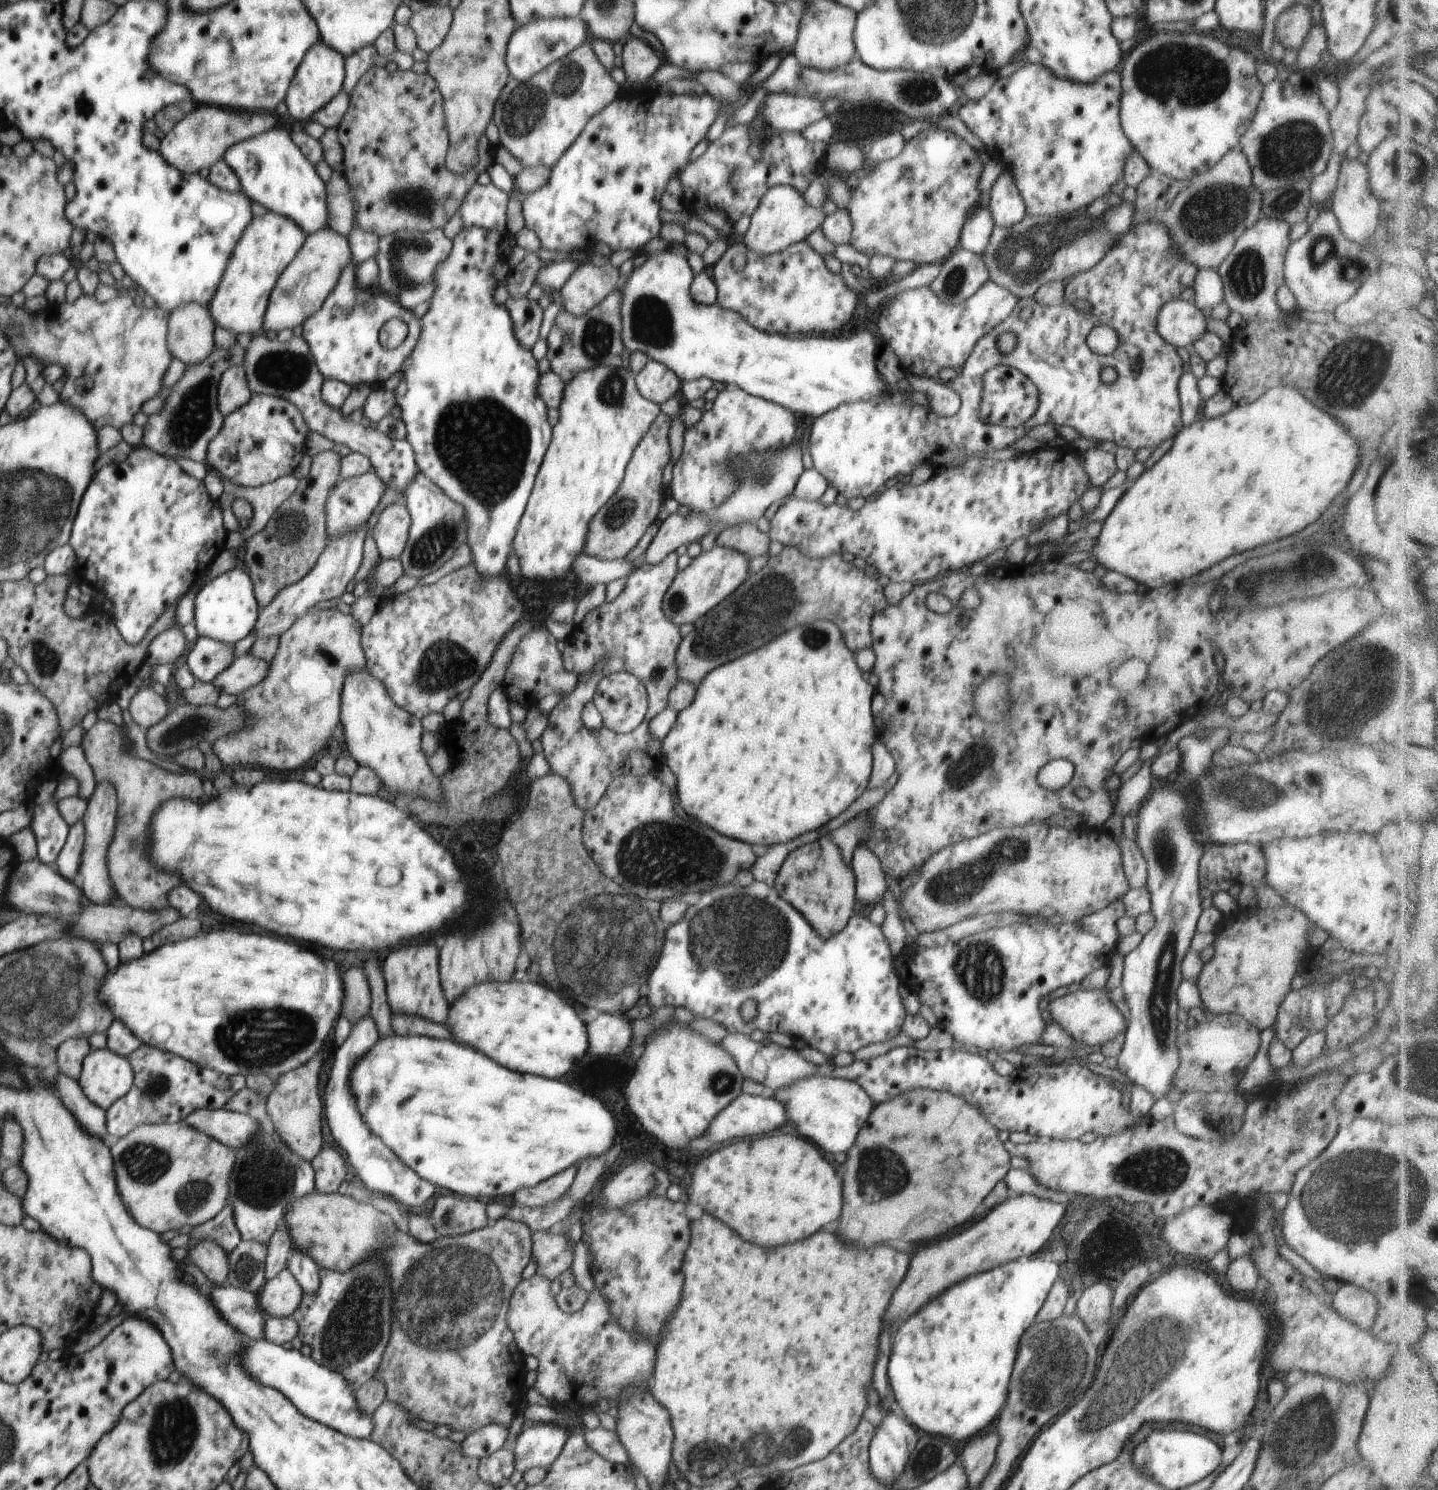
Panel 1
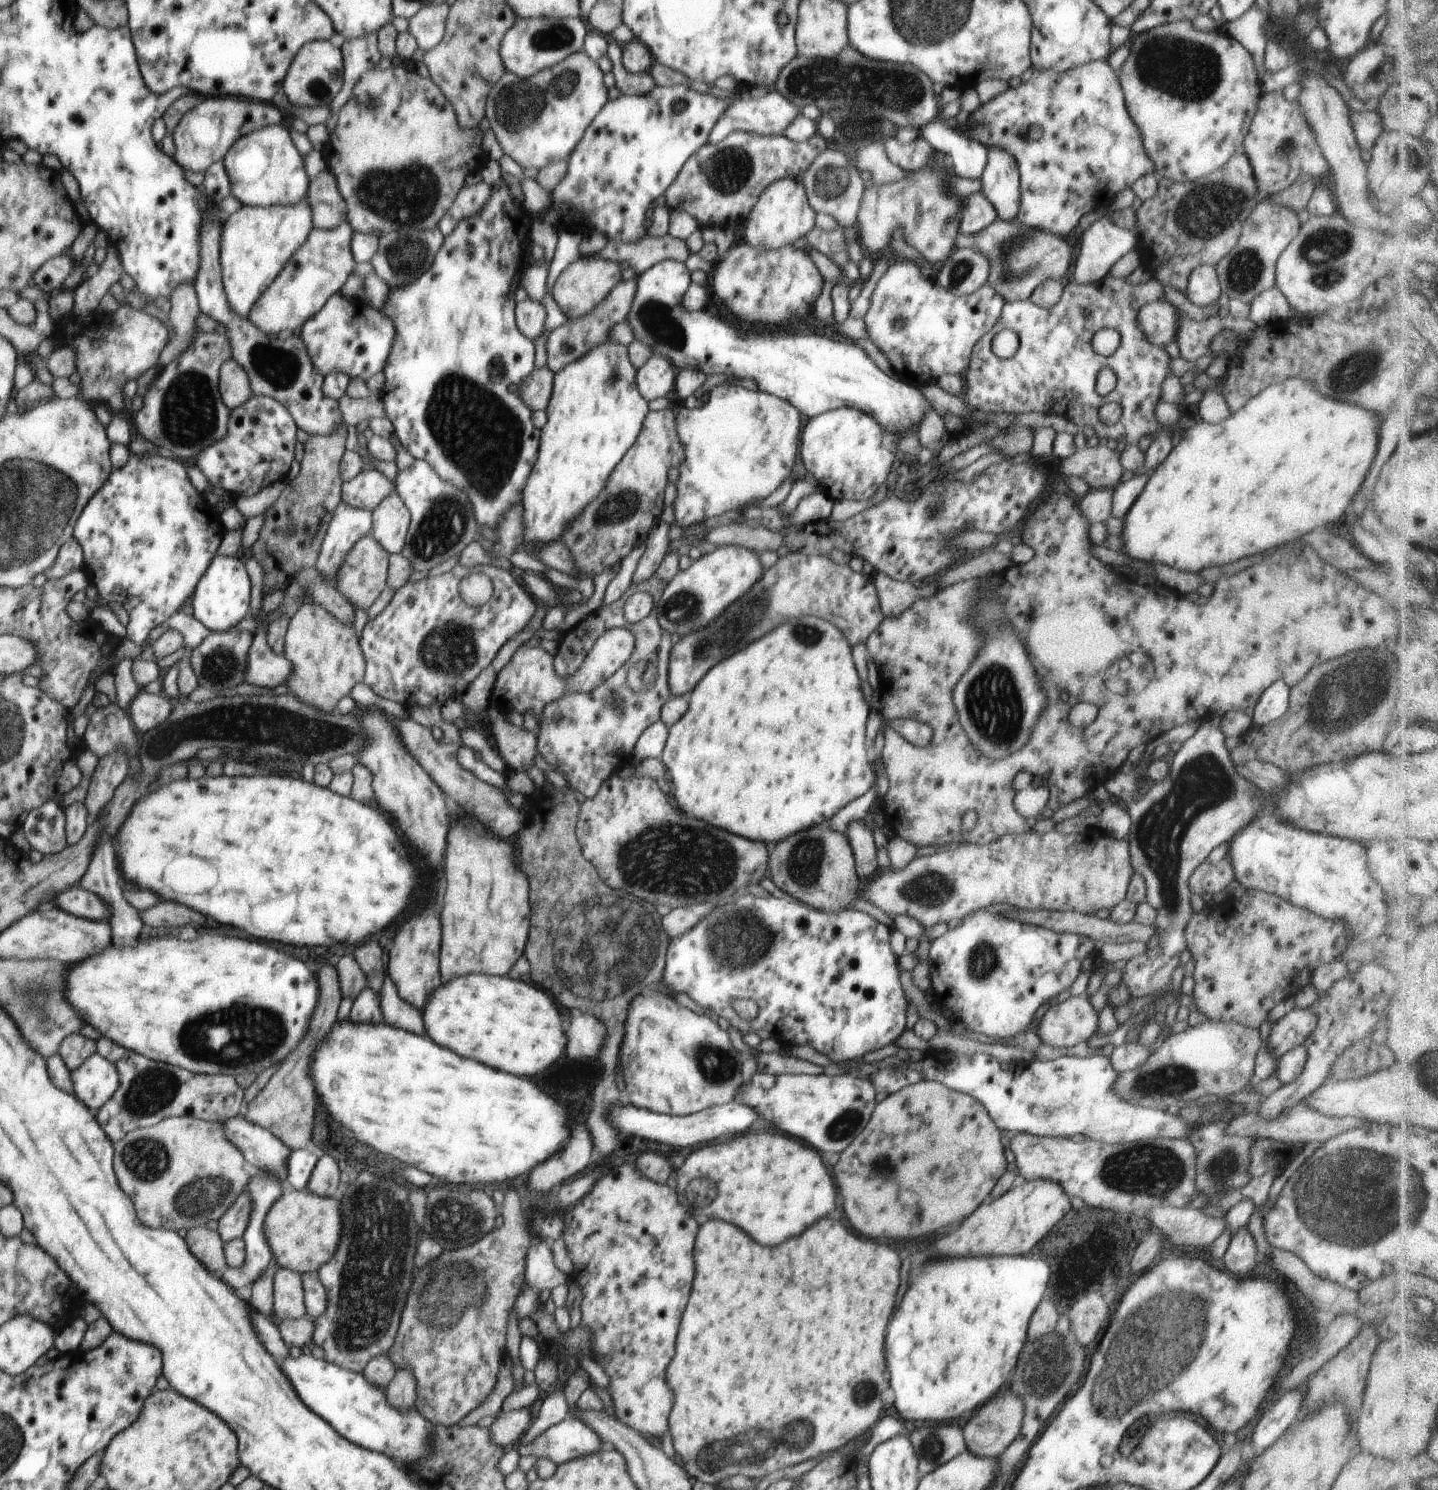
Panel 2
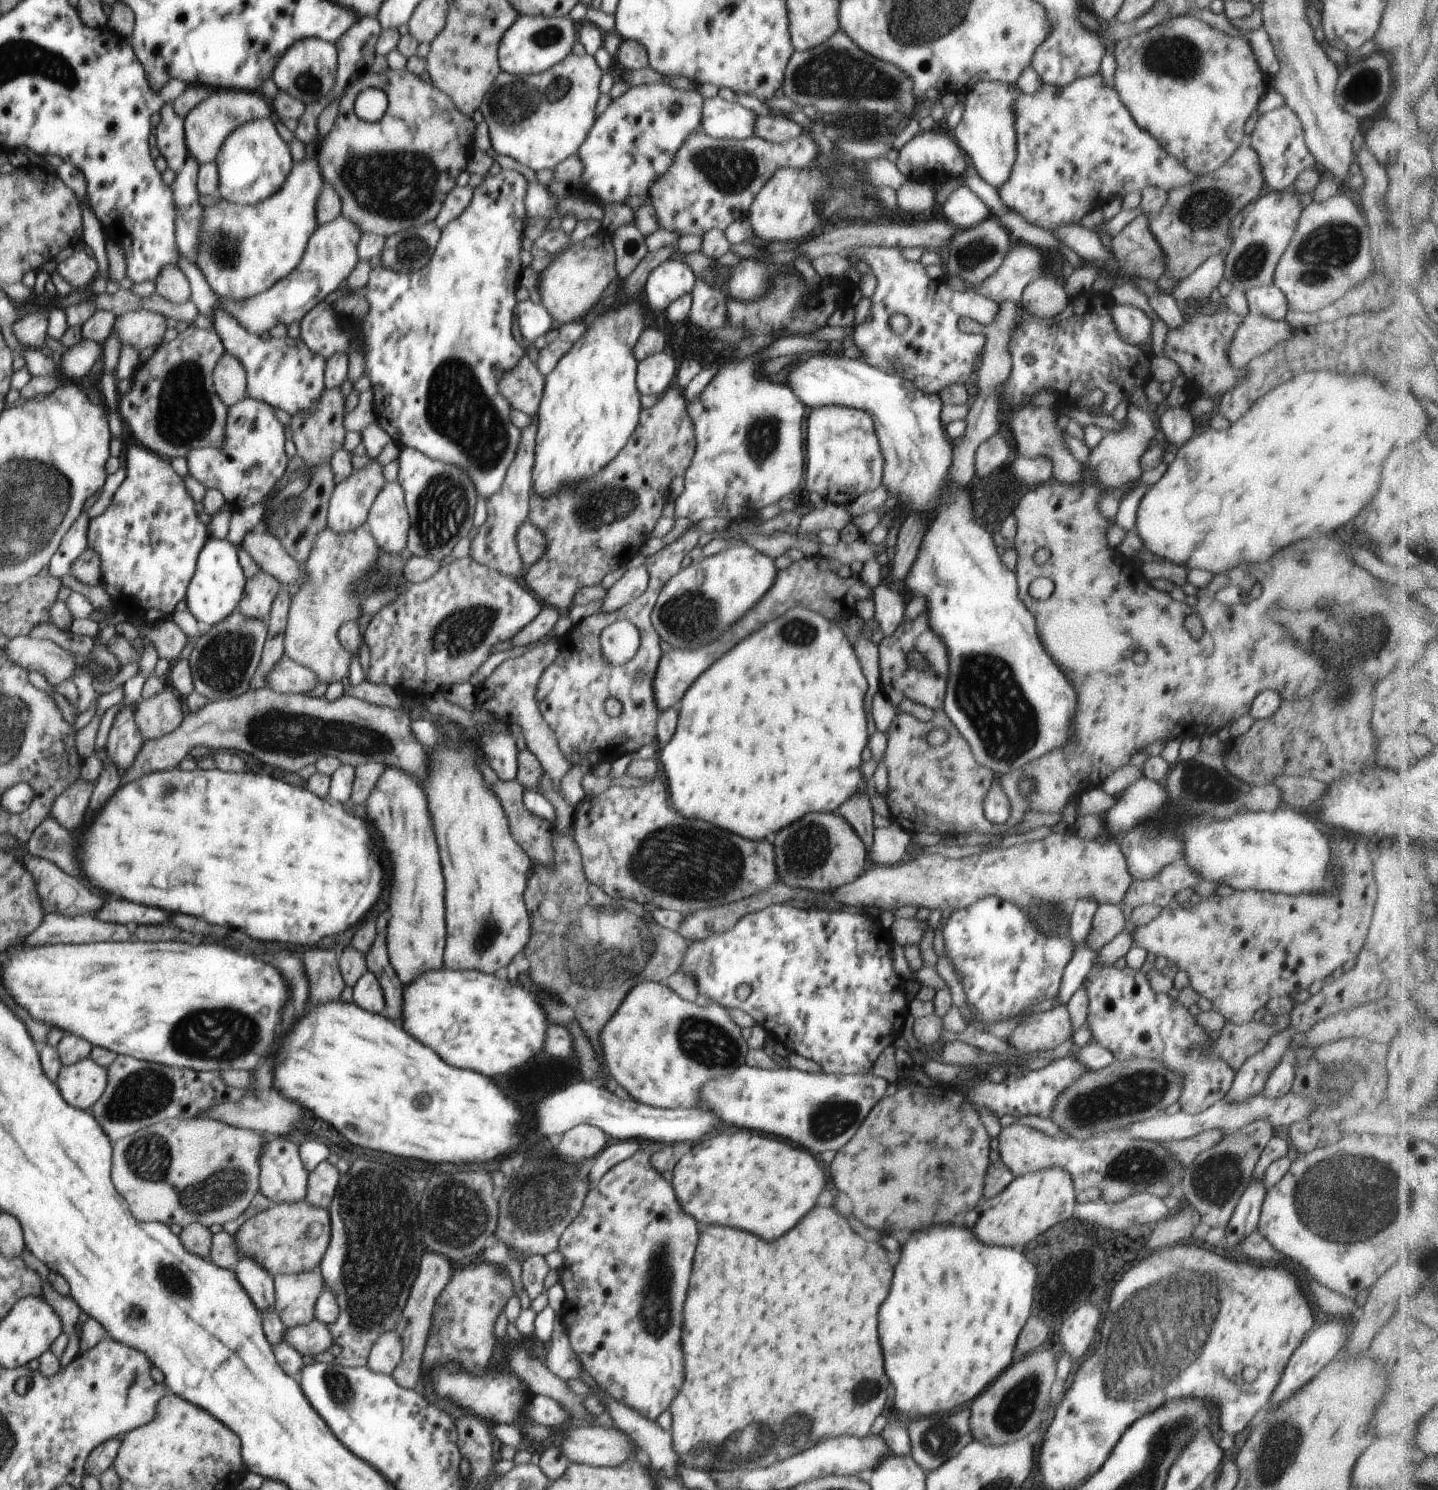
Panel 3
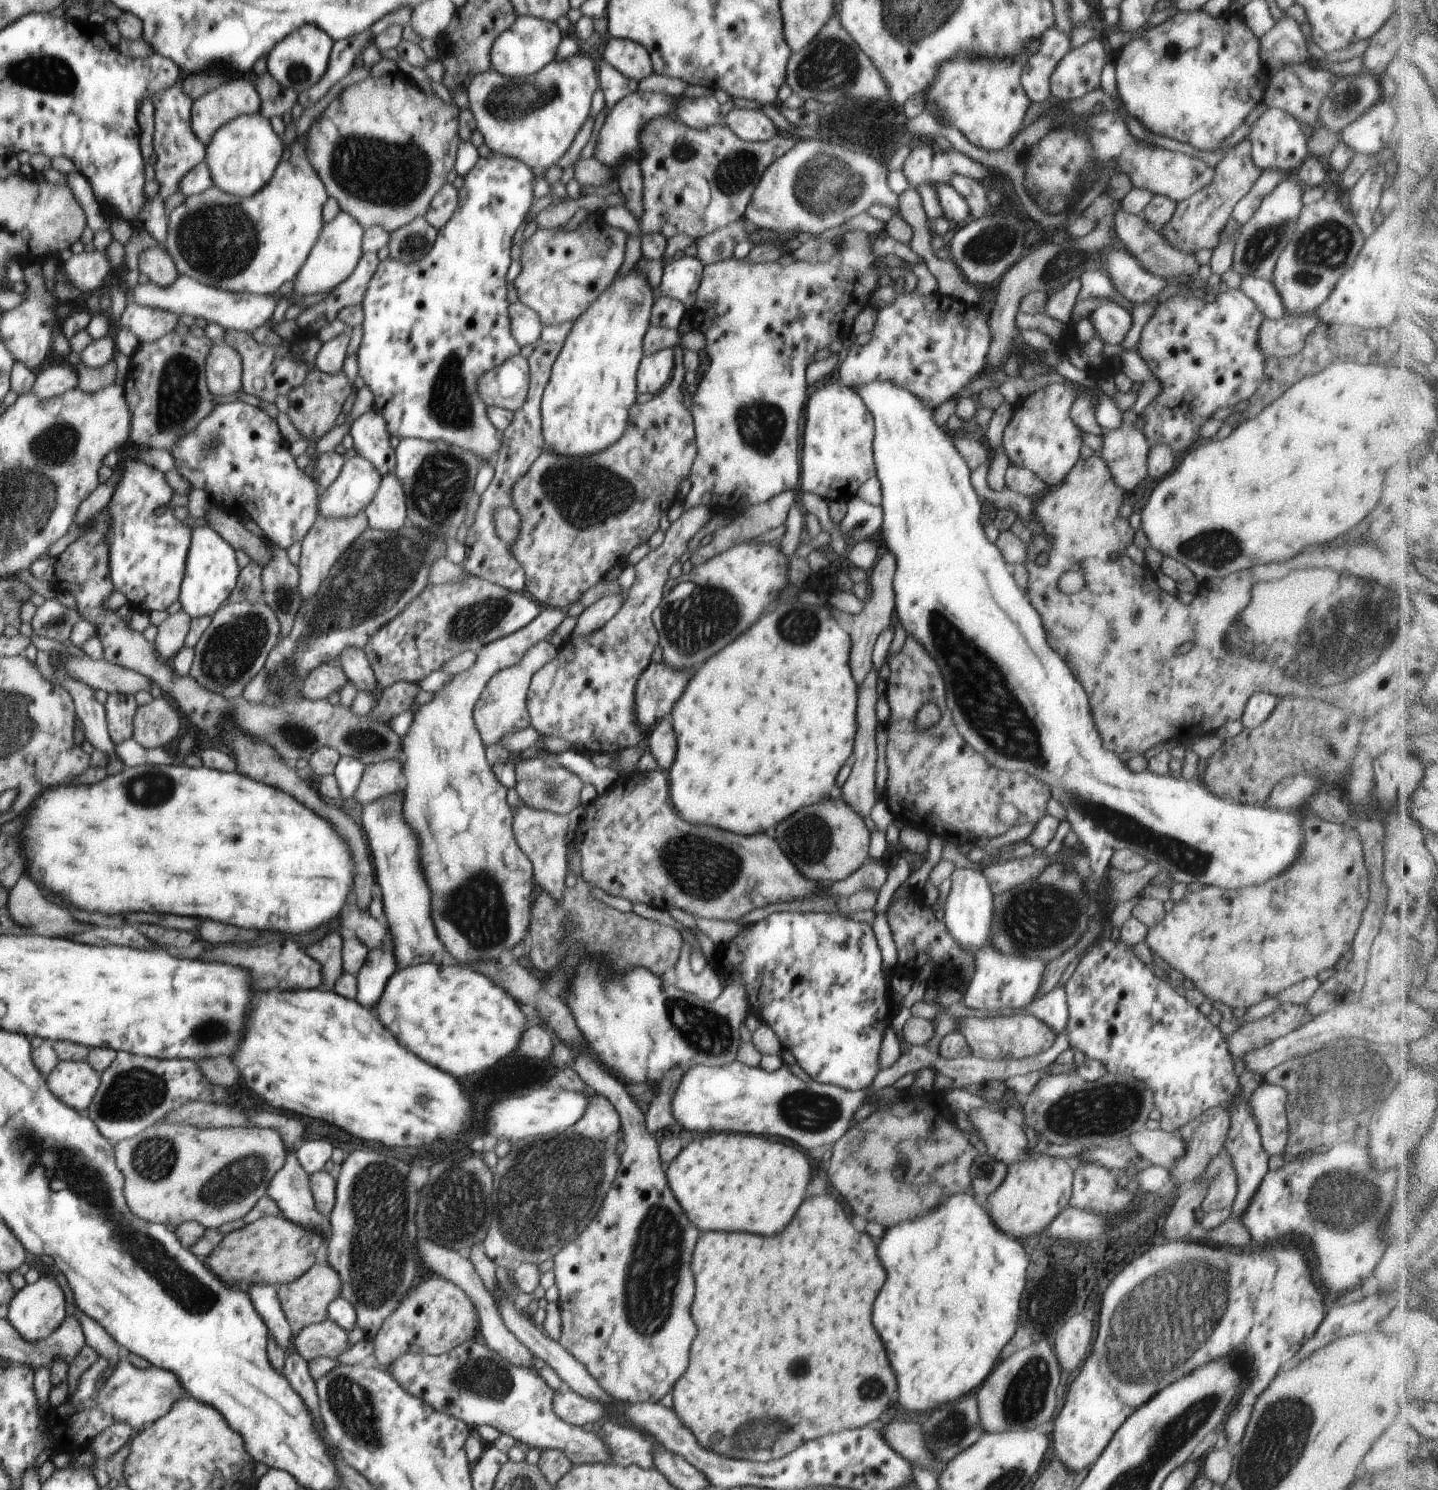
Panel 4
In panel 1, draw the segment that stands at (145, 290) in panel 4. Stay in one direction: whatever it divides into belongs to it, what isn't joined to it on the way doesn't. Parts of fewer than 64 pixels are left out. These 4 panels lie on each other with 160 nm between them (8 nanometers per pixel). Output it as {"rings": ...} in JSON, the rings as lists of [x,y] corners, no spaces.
{"rings":[[[328,227],[306,236],[300,250],[282,271],[270,293],[262,329],[277,333],[284,329],[293,330],[318,312],[331,290],[334,290],[342,271],[351,262],[351,256],[347,236],[338,234]]]}

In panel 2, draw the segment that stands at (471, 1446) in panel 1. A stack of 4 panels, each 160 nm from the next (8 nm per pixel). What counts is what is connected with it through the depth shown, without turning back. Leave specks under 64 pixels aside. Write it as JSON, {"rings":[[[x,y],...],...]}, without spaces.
{"rings":[[[530,1407],[503,1412],[490,1427],[491,1439],[504,1449],[515,1446],[530,1422],[533,1422]]]}

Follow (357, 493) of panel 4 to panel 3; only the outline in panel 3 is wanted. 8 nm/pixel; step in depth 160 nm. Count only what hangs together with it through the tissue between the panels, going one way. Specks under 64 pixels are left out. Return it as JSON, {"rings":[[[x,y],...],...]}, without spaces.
{"rings":[[[374,459],[370,464],[366,464],[365,468],[354,470],[344,482],[336,484],[334,492],[332,492],[327,514],[327,528],[336,534],[348,534],[360,526],[365,526],[370,508],[372,508],[376,496],[383,490],[385,484],[382,467]]]}

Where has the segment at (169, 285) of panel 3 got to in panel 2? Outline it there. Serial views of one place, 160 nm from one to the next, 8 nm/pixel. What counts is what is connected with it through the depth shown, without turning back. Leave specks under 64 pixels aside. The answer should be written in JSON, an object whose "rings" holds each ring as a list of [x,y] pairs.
{"rings":[[[189,282],[179,284],[172,289],[168,298],[171,300],[170,322],[173,324],[173,340],[167,342],[162,349],[158,365],[162,368],[173,361],[188,345],[191,345],[198,332],[195,325],[196,317],[201,310],[194,285]]]}

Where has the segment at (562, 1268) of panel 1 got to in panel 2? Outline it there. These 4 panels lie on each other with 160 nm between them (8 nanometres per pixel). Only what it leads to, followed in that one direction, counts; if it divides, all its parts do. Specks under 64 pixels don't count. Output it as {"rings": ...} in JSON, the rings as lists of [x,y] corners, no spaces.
{"rings":[[[541,1241],[527,1250],[525,1282],[538,1292],[552,1290],[559,1284],[567,1282],[567,1275],[556,1267],[550,1248],[548,1242]]]}

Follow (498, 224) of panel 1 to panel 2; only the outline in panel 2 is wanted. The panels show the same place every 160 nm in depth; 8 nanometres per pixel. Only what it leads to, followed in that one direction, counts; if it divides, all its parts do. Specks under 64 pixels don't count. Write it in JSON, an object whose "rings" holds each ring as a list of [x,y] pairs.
{"rings":[[[484,181],[471,186],[463,186],[449,206],[446,214],[437,224],[444,236],[449,235],[454,227],[462,220],[471,217],[479,211],[490,196],[491,186]]]}

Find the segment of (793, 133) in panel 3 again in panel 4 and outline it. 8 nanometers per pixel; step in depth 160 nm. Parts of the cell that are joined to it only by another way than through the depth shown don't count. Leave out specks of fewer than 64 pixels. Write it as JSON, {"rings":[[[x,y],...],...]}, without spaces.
{"rings":[[[734,107],[723,116],[723,122],[745,141],[767,141],[780,134],[772,120],[754,108]]]}

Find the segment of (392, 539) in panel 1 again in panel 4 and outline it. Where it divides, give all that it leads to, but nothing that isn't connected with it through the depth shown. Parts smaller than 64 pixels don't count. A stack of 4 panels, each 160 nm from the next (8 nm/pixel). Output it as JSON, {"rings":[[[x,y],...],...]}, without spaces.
{"rings":[[[396,472],[382,476],[372,502],[364,509],[369,527],[396,532],[408,523],[405,492]]]}

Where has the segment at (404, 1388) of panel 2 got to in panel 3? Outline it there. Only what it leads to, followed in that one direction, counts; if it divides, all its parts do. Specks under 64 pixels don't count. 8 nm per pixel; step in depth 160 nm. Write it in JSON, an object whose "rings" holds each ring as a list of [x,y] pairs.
{"rings":[[[434,1251],[424,1252],[421,1258],[421,1265],[414,1284],[410,1290],[410,1296],[406,1302],[406,1306],[401,1315],[401,1320],[398,1322],[395,1331],[400,1336],[402,1342],[402,1357],[396,1369],[392,1372],[392,1378],[398,1386],[406,1389],[418,1388],[418,1382],[421,1378],[421,1364],[423,1361],[423,1352],[427,1343],[428,1334],[431,1330],[433,1320],[433,1309],[437,1298],[442,1294],[442,1291],[450,1282],[450,1260],[444,1255],[435,1253]]]}

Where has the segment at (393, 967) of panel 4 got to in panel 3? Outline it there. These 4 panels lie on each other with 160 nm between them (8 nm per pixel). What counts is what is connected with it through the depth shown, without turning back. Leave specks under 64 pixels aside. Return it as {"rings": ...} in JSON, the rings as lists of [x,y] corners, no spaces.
{"rings":[[[367,971],[353,988],[353,1002],[360,1006],[366,1012],[372,1014],[386,1015],[386,1004],[384,1002],[384,992],[380,988],[376,976],[372,972]]]}

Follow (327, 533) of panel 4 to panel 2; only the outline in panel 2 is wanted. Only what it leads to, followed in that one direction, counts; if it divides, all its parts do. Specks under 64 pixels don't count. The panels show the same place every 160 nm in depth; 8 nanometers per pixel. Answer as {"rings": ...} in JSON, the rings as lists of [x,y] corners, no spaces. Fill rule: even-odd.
{"rings":[[[368,533],[354,544],[339,566],[337,574],[340,575],[340,579],[335,589],[348,599],[353,608],[357,606],[361,610],[368,611],[387,585],[388,567],[389,554],[371,533]],[[303,602],[296,613],[289,620],[285,634],[285,643],[282,654],[293,664],[293,671],[286,685],[302,702],[318,707],[325,713],[331,713],[336,708],[338,700],[349,694],[358,682],[362,682],[365,671],[365,660],[356,637],[353,626],[342,624],[334,618],[318,602]]]}

